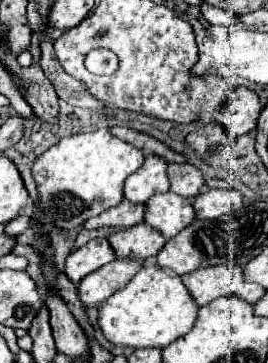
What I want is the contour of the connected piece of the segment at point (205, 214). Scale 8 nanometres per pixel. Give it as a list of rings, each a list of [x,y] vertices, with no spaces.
[[[208,188],[200,192],[194,200],[196,218],[218,218],[222,214],[230,214],[242,206],[242,194],[234,188]]]

